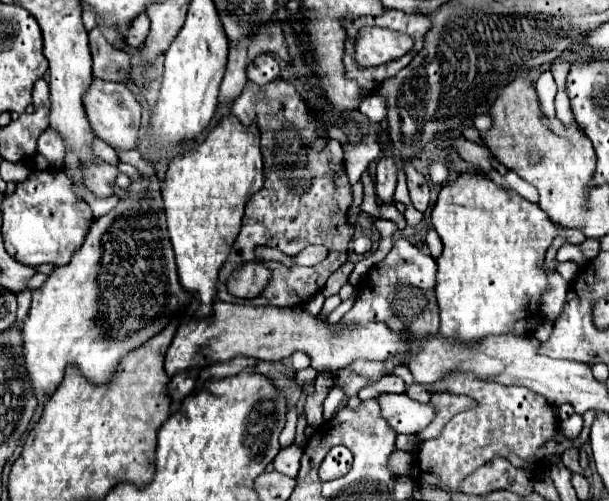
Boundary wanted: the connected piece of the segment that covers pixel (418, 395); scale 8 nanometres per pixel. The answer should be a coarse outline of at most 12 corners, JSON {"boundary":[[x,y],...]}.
{"boundary":[[414,383],[406,395],[420,403],[428,403],[430,387]]}

